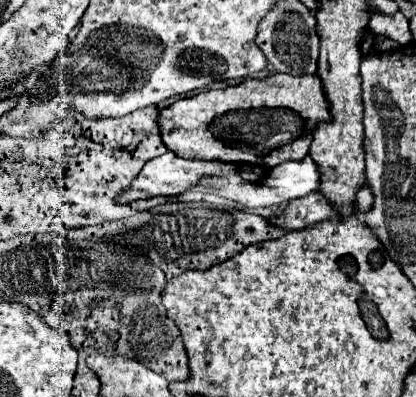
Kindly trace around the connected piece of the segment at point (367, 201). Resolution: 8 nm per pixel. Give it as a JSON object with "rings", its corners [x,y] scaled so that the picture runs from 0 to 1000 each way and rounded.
{"rings":[[[870,471],[856,496],[861,496],[861,511],[856,511],[861,521],[856,521],[856,526],[861,526],[865,537],[885,537],[885,521],[894,521],[894,486],[889,486],[889,471]]]}

